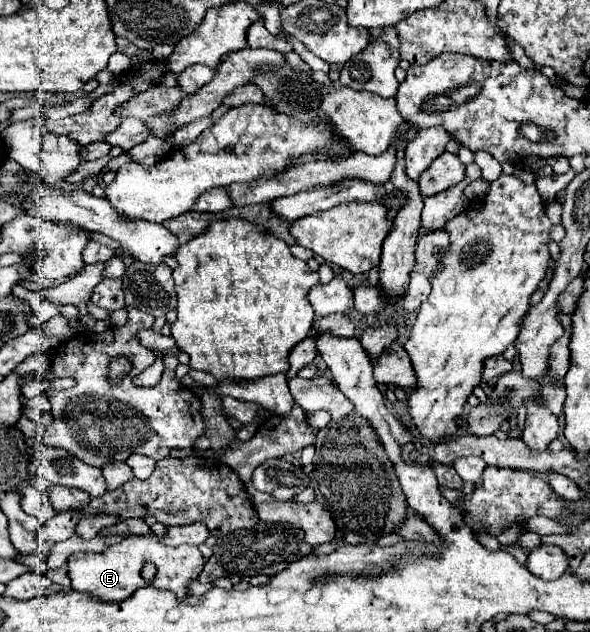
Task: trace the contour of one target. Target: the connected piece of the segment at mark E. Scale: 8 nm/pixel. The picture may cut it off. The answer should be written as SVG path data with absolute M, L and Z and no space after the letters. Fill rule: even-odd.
M151 533L151 535L141 535L141 537L127 537L117 545L111 545L109 549L101 553L75 553L69 557L67 567L69 567L69 579L71 587L79 593L93 595L105 603L119 603L129 599L137 589L151 585L157 589L173 591L177 599L183 599L189 595L189 583L197 579L205 565L205 559L201 551L193 545L183 545L183 547L169 547L161 543L161 539ZM151 561L157 567L157 573L151 581L147 581L141 571L143 565Z

